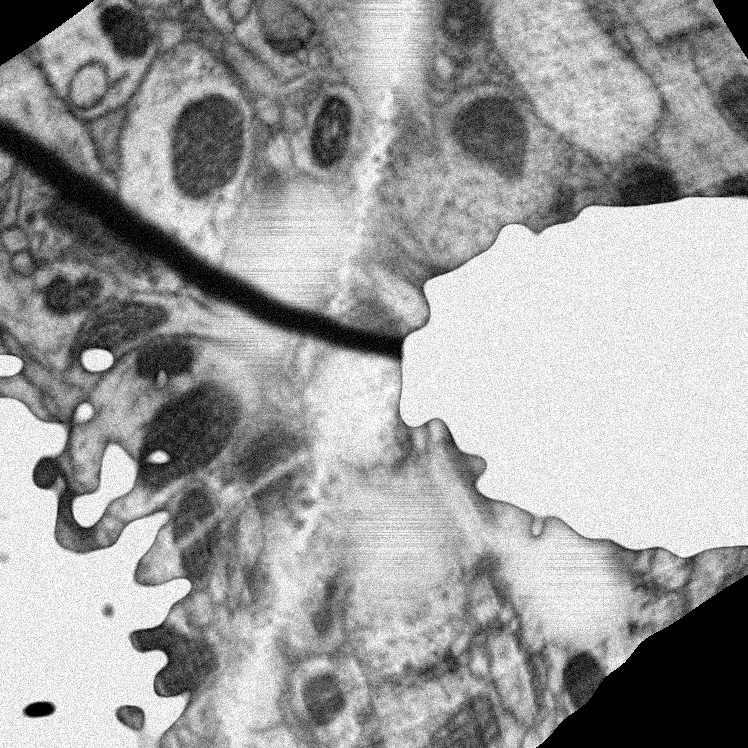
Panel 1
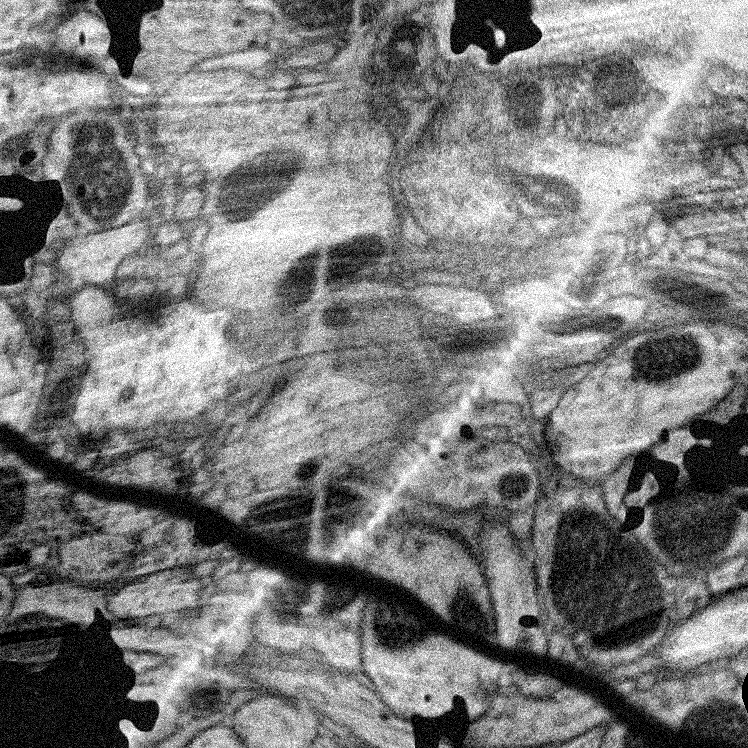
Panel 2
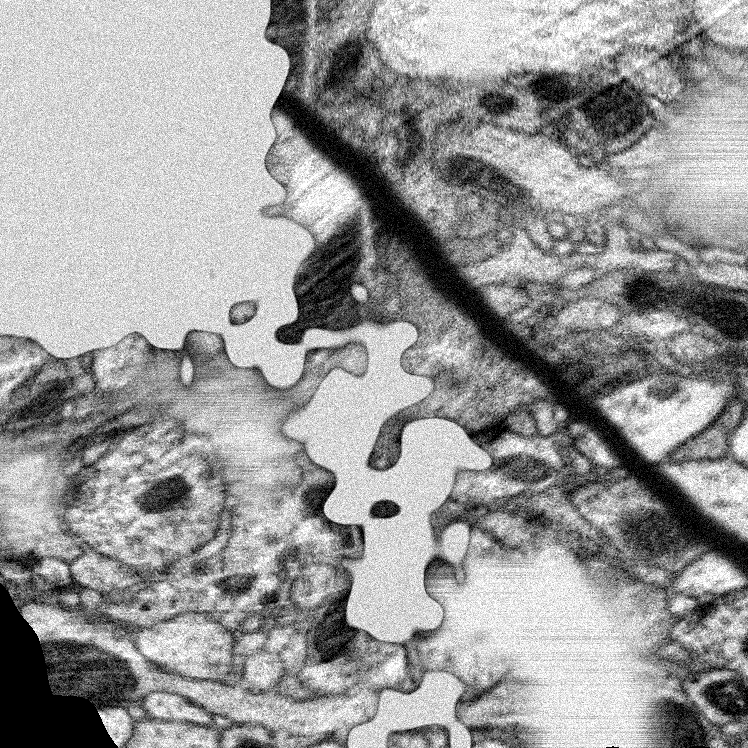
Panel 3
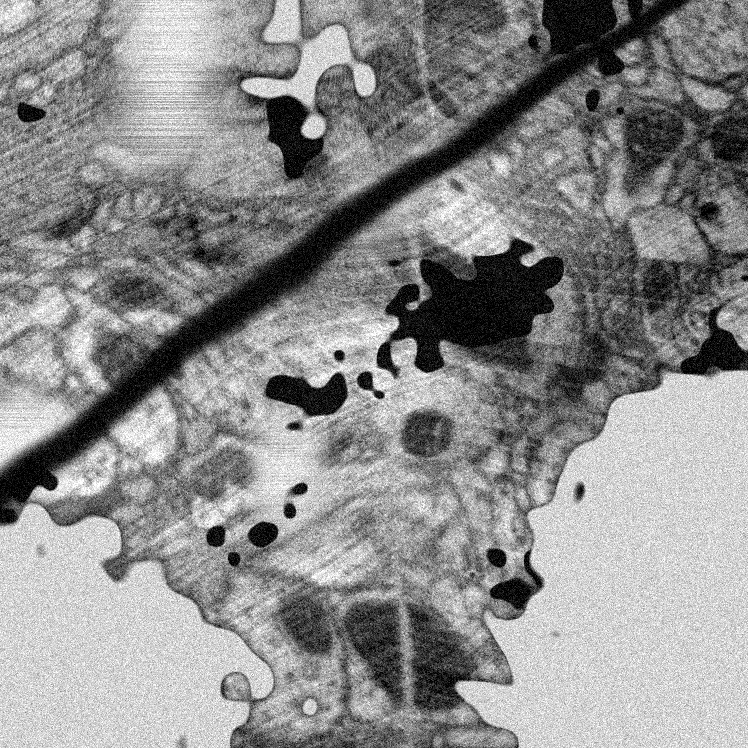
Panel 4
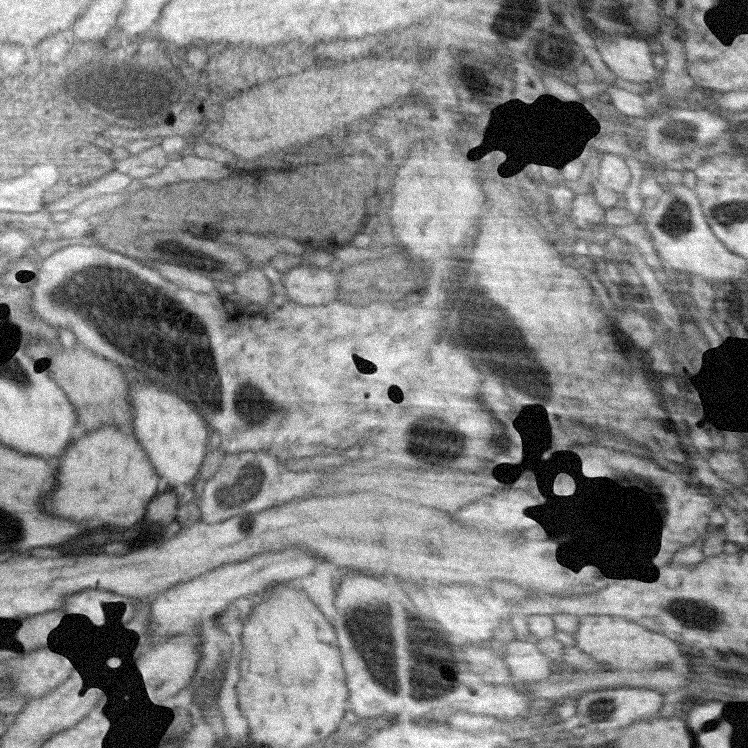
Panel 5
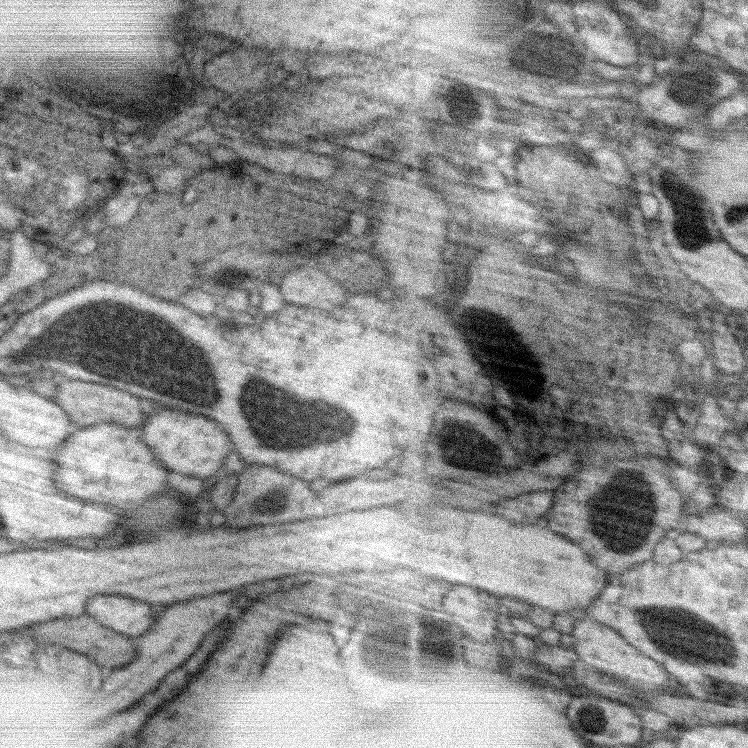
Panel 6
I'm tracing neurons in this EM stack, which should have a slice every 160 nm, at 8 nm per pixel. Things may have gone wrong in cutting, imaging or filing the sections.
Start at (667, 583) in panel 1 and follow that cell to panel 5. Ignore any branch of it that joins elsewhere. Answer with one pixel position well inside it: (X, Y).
(744, 202)

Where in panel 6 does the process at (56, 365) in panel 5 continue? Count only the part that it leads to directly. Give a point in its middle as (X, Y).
(88, 404)

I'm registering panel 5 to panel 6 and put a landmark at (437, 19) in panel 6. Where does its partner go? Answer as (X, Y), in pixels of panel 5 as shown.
(465, 9)

